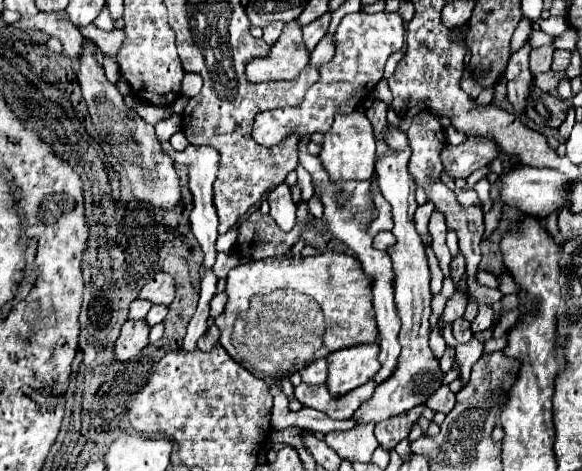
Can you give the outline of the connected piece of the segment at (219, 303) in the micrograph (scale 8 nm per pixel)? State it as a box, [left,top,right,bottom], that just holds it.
[207,292,227,327]

